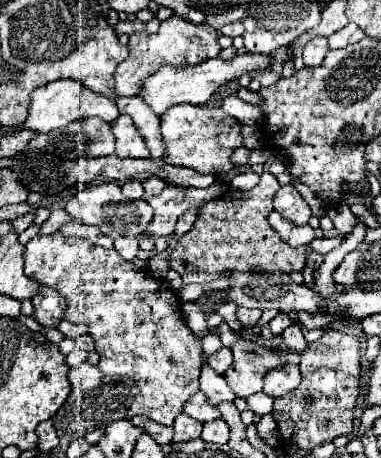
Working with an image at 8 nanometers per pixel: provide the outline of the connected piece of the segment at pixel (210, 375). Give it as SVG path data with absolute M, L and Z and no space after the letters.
M208 364L202 368L202 374L200 374L200 390L208 396L208 400L214 402L214 406L218 406L224 400L234 402L234 398L236 398L236 394L230 390L230 386L226 386L226 380L220 374L216 374L214 370L210 370Z

